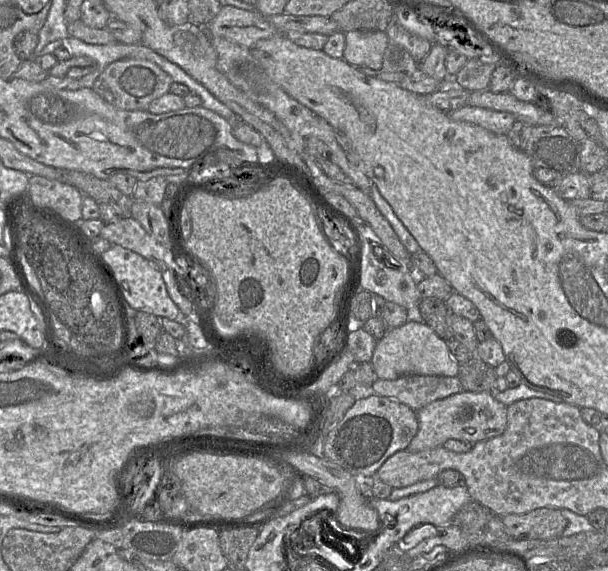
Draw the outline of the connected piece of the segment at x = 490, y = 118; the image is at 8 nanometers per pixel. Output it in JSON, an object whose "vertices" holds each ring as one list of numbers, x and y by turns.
{"vertices":[[470,105,446,113,452,120,473,123,495,134,507,135,516,121,515,116,509,112]]}

